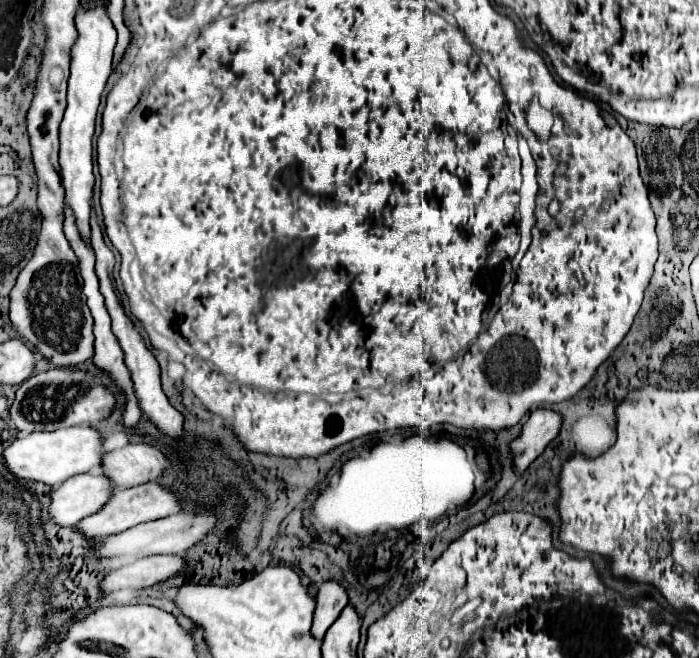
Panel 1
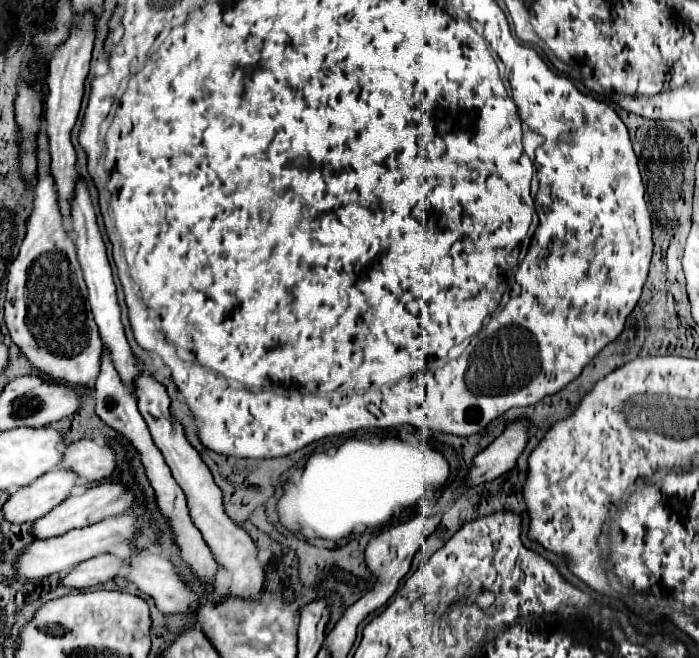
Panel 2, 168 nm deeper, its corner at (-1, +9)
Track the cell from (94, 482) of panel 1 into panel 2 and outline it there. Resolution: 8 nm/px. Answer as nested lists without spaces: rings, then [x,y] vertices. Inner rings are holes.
[[[53,469],[29,483],[27,487],[11,493],[3,503],[3,519],[9,523],[33,523],[35,519],[57,507],[69,491],[77,485],[77,475],[65,469]]]

